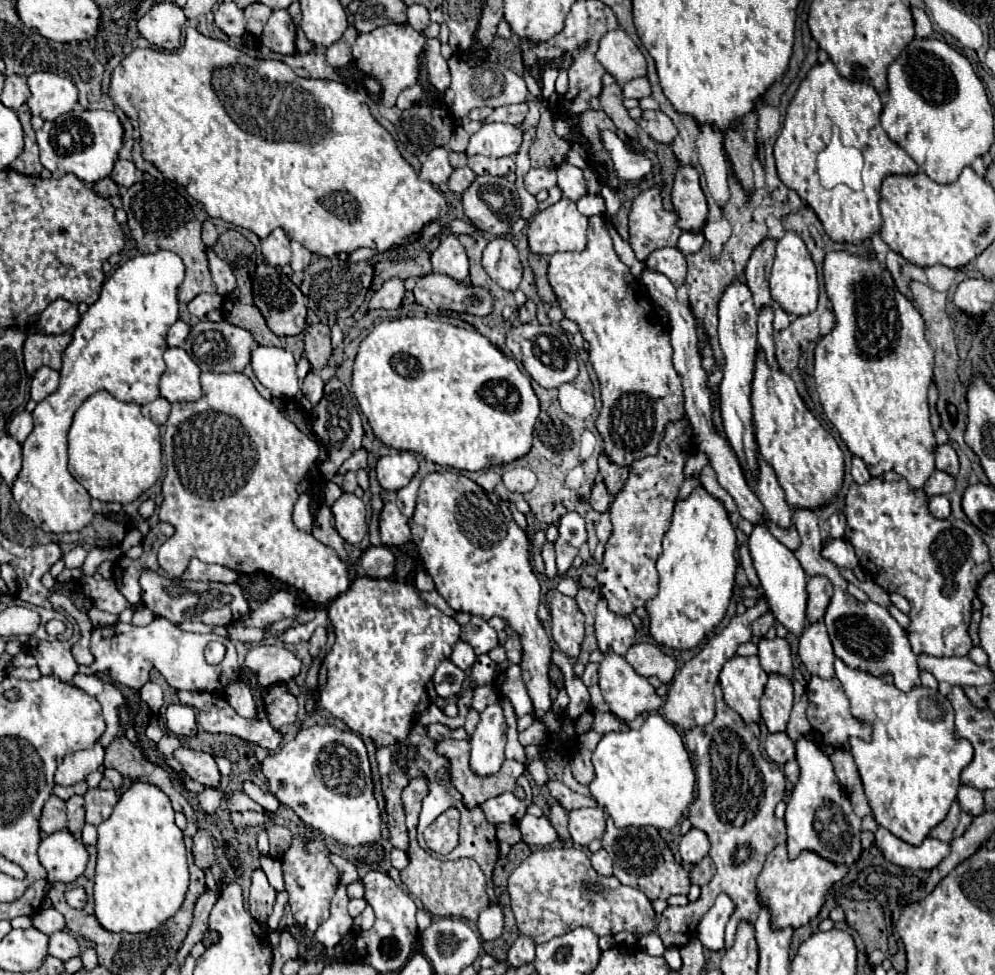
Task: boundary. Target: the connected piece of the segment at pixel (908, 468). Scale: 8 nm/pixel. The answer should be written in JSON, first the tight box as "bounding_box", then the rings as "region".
{"bounding_box":[815,251,935,489],"region":[[[829,251],[823,261],[825,291],[835,315],[835,327],[823,335],[815,351],[815,387],[827,419],[837,427],[849,451],[861,457],[871,477],[885,471],[903,475],[911,489],[921,489],[935,471],[935,435],[929,421],[927,391],[933,381],[933,351],[925,339],[923,317],[897,289],[891,273],[877,257],[857,257],[847,251]]]}

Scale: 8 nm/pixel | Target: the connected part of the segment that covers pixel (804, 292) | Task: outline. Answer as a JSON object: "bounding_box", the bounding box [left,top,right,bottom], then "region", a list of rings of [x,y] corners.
{"bounding_box":[769,231,819,315],"region":[[[787,231],[777,241],[777,255],[775,255],[769,283],[771,283],[771,297],[781,305],[783,311],[793,313],[793,315],[809,315],[815,311],[817,297],[819,297],[817,269],[813,265],[813,259],[811,259],[803,239],[797,233]]]}

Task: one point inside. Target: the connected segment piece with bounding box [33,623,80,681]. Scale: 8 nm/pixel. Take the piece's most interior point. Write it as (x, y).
(53, 657)

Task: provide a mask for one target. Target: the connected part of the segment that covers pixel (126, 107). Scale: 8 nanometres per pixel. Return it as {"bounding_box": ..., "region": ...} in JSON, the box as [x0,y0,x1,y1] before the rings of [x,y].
{"bounding_box":[109,27,447,257],"region":[[[193,27],[187,29],[185,43],[173,53],[153,51],[153,49],[135,49],[131,55],[127,55],[111,75],[109,95],[117,103],[117,107],[123,109],[131,121],[135,121],[137,127],[147,127],[147,133],[141,133],[143,157],[147,161],[151,161],[163,173],[163,177],[173,179],[179,185],[183,185],[193,199],[203,203],[209,217],[219,217],[237,227],[249,229],[255,235],[259,235],[261,239],[265,239],[273,229],[283,227],[283,231],[287,233],[290,240],[294,239],[303,243],[311,253],[317,253],[321,257],[351,253],[359,247],[367,247],[367,249],[385,253],[385,251],[393,251],[397,247],[405,247],[411,237],[417,237],[425,225],[429,225],[431,221],[435,221],[439,217],[439,207],[441,207],[441,217],[447,213],[447,201],[445,201],[443,193],[433,183],[421,181],[417,177],[411,163],[405,161],[405,157],[399,153],[397,143],[391,137],[391,133],[375,121],[367,103],[363,103],[353,89],[349,89],[343,83],[327,81],[327,79],[317,79],[317,81],[301,79],[283,61],[251,59],[247,55],[243,57],[243,53],[229,47],[225,41],[205,37],[203,33],[199,33]]]}

